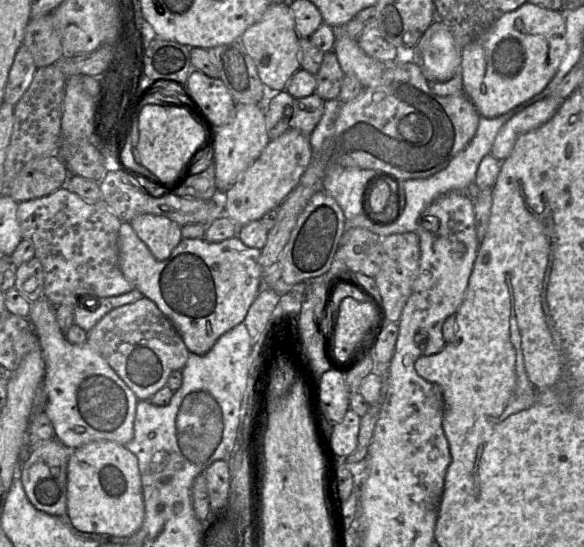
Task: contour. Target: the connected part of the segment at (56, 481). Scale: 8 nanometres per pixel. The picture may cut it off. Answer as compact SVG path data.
M53 438L39 441L23 457L20 479L28 500L37 510L52 516L67 514L67 465L73 450Z

